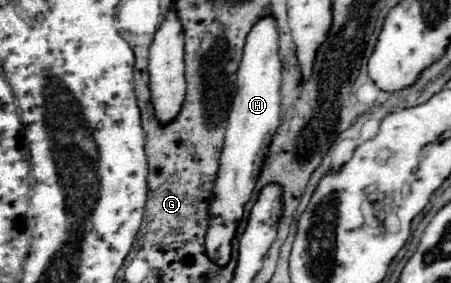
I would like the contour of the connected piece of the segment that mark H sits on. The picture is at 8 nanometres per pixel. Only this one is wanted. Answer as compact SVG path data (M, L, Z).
M271 16L261 18L247 36L243 60L237 70L237 92L233 108L227 120L225 144L219 158L219 172L213 184L213 196L209 200L209 228L205 234L207 256L219 266L227 266L231 260L233 238L243 218L245 204L251 198L259 170L267 156L273 134L279 126L279 86L281 86L281 60L277 56L277 28Z

